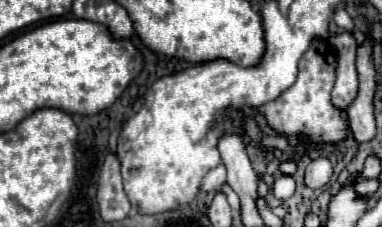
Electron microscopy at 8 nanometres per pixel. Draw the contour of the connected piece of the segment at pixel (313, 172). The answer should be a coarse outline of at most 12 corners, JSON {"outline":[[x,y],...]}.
{"outline":[[327,157],[311,161],[305,169],[305,185],[323,187],[331,179]]}

